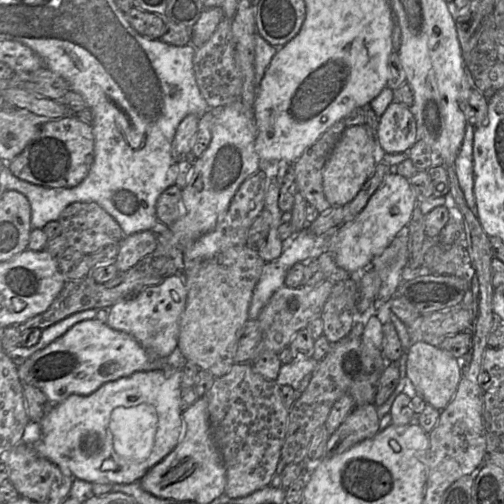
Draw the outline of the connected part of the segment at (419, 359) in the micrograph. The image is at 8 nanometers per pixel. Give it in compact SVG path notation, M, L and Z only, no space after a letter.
M416 342L408 349L406 374L409 390L421 396L428 405L444 410L454 398L461 380L461 361L439 346Z

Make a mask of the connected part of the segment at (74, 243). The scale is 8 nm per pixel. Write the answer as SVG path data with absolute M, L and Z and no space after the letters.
M75 202L66 207L57 220L69 247L86 255L120 244L125 235L116 222L95 202Z

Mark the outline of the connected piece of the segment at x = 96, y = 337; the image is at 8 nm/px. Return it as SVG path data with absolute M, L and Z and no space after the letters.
M97 319L74 325L63 336L36 352L18 367L22 384L37 387L52 404L71 395L88 396L102 385L135 372L168 368L168 359L154 358L132 336Z

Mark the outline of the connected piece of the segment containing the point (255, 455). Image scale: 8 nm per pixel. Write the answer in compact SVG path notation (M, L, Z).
M234 363L227 374L214 379L204 396L208 402L211 434L226 468L225 495L230 498L245 497L270 485L281 459L288 424L289 410L282 402L280 386L276 381L266 380L257 374L251 363Z

